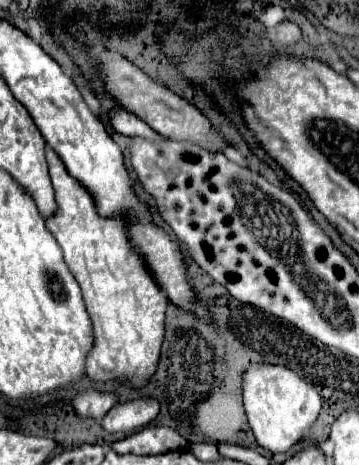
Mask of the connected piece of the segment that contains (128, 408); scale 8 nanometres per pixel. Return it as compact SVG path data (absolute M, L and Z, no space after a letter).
M132 400L126 404L116 404L104 418L102 428L110 434L134 432L148 426L158 414L158 404L154 400Z

